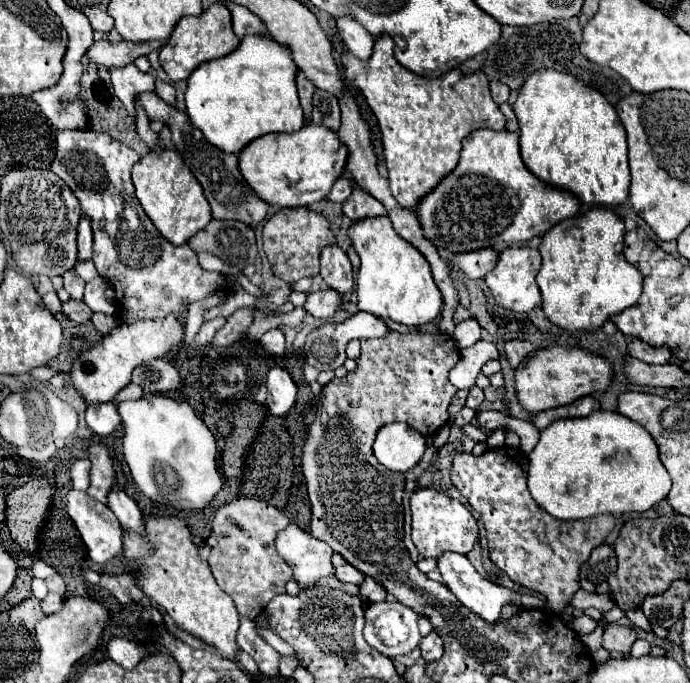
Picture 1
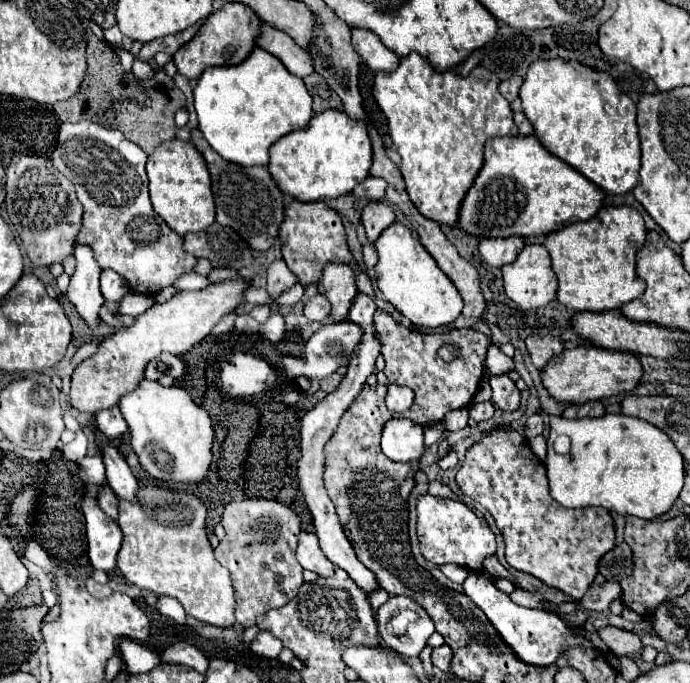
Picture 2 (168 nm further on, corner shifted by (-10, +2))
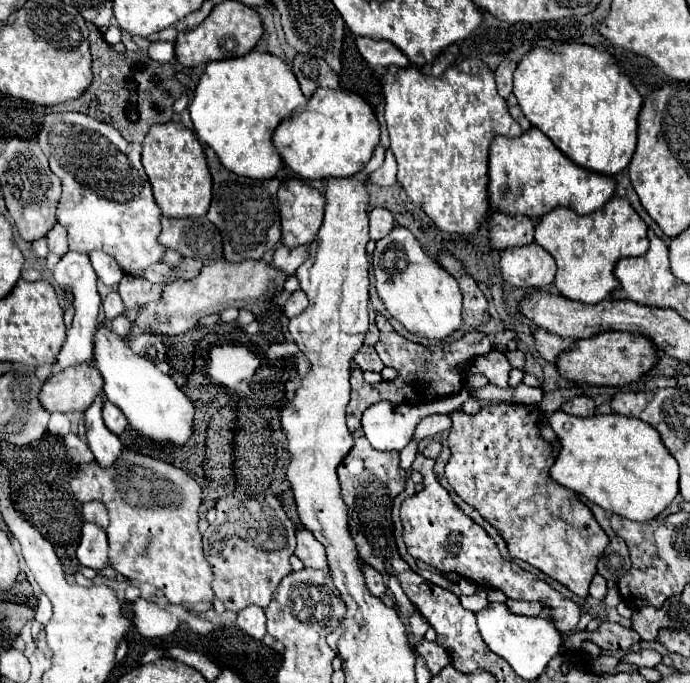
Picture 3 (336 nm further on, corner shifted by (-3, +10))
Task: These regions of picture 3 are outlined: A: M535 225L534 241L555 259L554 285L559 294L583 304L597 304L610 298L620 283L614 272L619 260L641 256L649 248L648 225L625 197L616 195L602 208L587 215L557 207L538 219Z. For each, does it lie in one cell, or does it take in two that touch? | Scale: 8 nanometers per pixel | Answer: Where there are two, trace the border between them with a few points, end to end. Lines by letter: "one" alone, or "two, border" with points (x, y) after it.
A: one

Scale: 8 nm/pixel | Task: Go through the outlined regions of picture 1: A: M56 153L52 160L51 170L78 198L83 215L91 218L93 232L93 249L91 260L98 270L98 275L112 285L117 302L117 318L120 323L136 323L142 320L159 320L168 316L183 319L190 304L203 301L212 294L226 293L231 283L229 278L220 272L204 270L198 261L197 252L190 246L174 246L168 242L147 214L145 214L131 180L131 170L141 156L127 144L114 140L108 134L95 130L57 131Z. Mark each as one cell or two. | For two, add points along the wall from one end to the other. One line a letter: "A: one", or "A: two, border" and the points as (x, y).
A: one

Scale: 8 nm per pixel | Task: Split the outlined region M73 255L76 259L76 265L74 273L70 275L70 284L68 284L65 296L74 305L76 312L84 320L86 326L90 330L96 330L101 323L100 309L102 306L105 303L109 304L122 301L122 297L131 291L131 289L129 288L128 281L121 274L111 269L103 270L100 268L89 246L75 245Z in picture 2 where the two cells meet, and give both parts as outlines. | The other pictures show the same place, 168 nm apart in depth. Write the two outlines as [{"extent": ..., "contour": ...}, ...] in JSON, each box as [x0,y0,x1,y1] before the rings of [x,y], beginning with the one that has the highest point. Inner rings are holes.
[{"extent":[65,245,106,330],"contour":[[[75,245],[73,255],[76,259],[74,273],[65,292],[80,318],[90,330],[99,328],[100,309],[106,303],[102,297],[99,273],[102,272],[89,246]]]},{"extent":[99,269,131,304],"contour":[[[102,269],[102,272],[99,273],[99,284],[102,297],[107,304],[122,301],[122,297],[131,291],[128,281],[111,269]]]}]

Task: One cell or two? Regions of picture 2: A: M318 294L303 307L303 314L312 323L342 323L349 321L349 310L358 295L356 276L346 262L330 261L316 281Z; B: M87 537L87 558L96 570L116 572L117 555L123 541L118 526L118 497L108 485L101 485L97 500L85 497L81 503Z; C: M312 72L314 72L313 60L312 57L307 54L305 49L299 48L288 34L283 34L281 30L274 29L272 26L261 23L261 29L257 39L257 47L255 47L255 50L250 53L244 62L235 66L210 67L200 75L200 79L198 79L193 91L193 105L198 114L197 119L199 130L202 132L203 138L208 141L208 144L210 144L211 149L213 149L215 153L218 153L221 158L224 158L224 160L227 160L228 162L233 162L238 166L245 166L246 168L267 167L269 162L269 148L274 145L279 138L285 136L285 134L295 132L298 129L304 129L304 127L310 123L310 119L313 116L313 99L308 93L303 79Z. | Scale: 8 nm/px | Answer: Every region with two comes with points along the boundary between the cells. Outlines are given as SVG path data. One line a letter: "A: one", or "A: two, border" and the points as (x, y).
A: two, border (318, 293), (330, 305), (328, 321)
B: two, border (97, 500), (97, 506), (108, 517), (116, 521)
C: two, border (257, 47), (259, 46), (272, 53), (289, 71), (302, 79)

